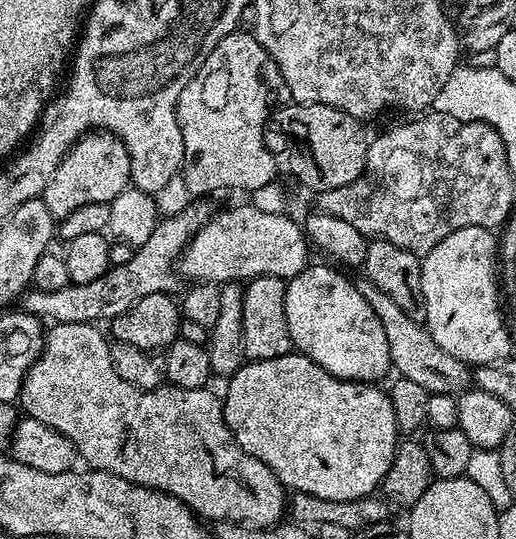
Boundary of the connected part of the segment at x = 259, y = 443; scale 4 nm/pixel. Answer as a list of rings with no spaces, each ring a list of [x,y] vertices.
[[[289,354],[278,358],[266,358],[265,360],[254,360],[246,362],[227,381],[228,389],[222,392],[222,403],[224,406],[224,421],[226,426],[234,434],[238,446],[246,450],[258,462],[270,466],[270,470],[277,476],[285,489],[292,492],[305,492],[314,494],[314,498],[330,498],[334,502],[353,500],[363,496],[371,496],[383,485],[386,470],[390,470],[390,462],[394,462],[394,454],[398,443],[398,429],[394,406],[389,393],[372,382],[361,382],[359,380],[343,380],[318,366],[309,356]]]

